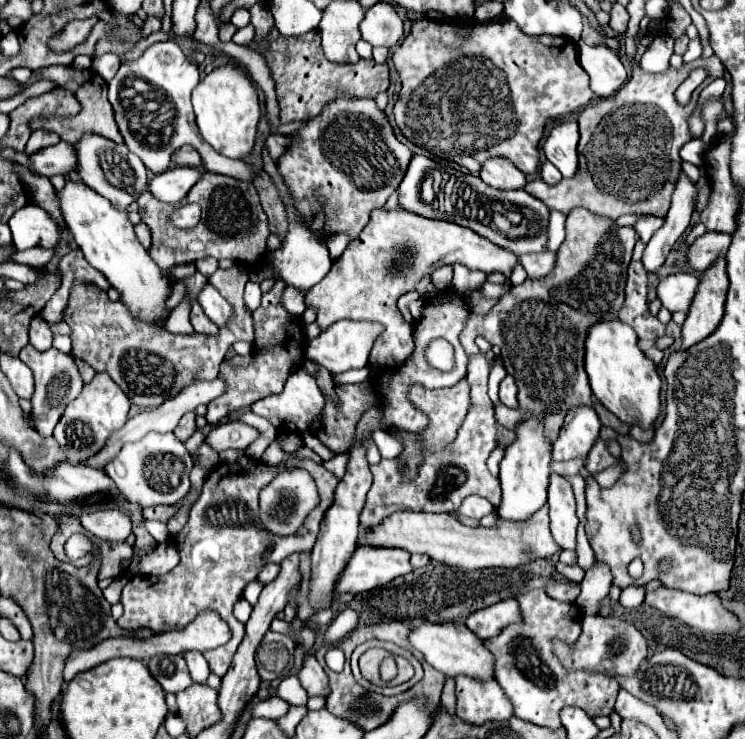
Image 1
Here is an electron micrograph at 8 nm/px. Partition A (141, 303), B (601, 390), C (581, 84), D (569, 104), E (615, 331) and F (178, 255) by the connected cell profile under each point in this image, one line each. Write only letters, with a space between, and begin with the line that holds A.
A
B E
C D
F

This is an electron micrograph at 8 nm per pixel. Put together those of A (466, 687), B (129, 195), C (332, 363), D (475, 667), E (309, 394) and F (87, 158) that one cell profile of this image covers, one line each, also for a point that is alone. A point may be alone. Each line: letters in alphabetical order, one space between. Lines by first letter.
A
B F
C
D
E

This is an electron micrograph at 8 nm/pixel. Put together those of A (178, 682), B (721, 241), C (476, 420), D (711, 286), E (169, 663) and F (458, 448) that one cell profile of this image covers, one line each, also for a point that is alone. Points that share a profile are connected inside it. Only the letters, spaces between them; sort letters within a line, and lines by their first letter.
A E
B
C F
D

